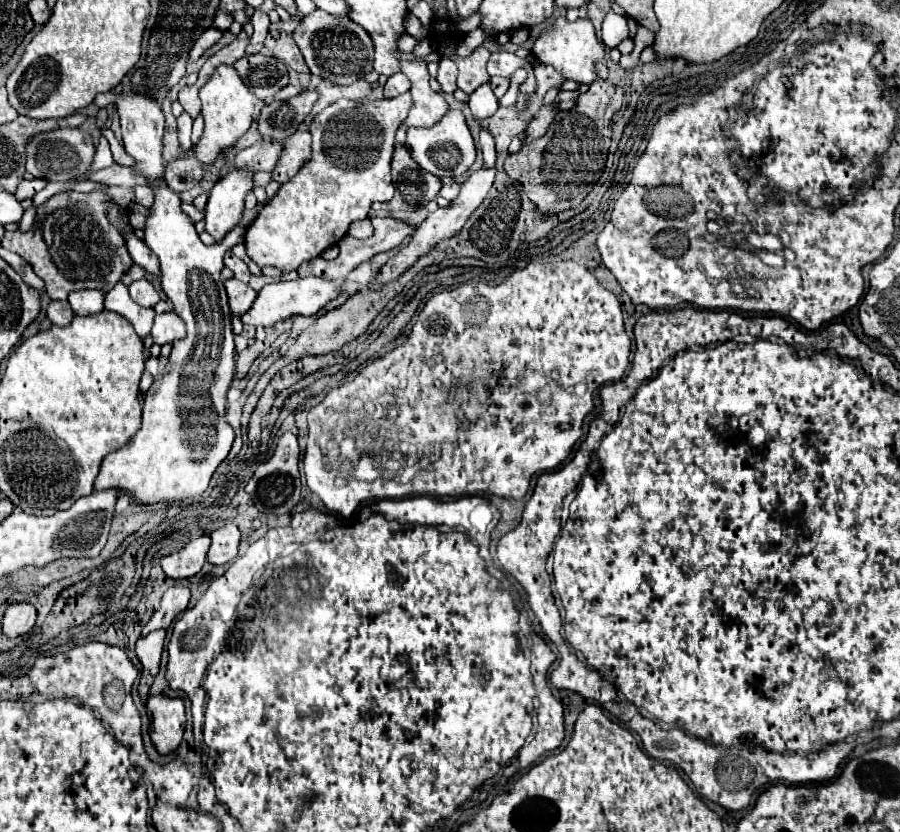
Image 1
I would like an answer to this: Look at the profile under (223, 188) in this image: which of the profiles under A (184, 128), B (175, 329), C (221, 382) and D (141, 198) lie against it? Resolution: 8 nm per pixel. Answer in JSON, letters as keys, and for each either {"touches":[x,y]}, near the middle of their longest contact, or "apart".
{"A":"apart","B":"apart","C":{"touches":[227,234]},"D":"apart"}

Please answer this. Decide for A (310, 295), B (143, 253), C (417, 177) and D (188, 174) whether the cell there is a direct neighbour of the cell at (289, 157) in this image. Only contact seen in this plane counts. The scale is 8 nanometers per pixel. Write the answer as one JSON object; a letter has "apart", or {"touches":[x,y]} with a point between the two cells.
{"A":"apart","B":"apart","C":"apart","D":"apart"}

